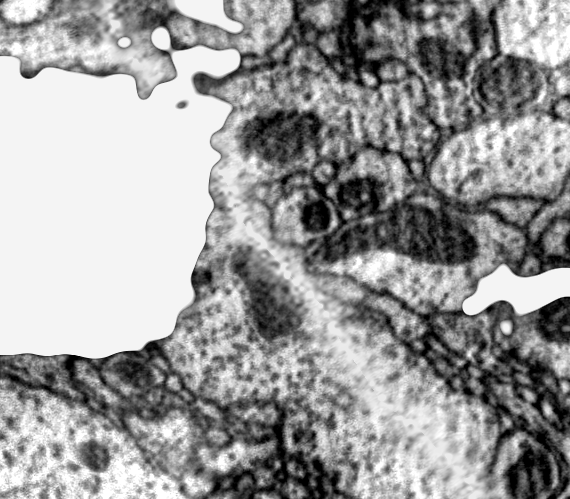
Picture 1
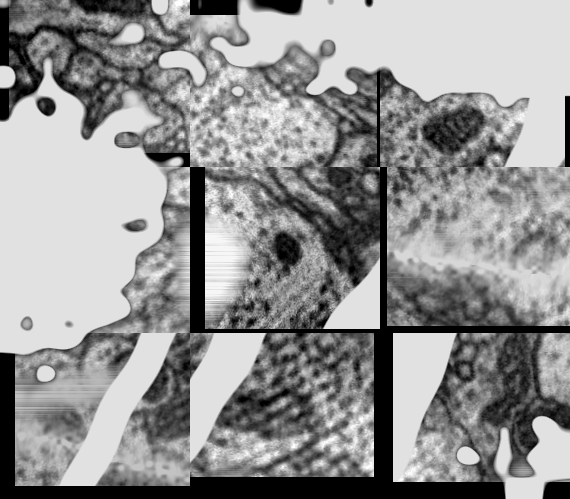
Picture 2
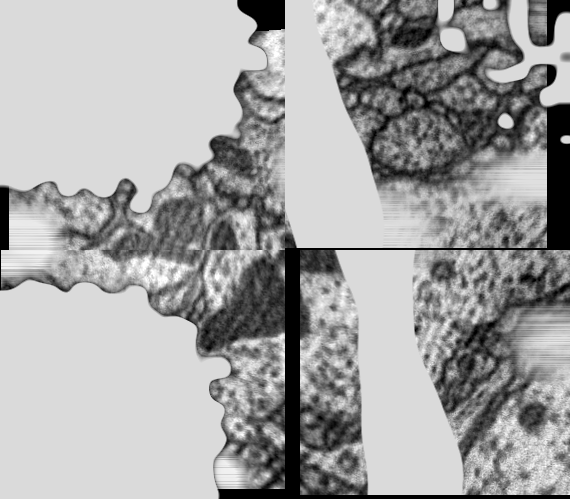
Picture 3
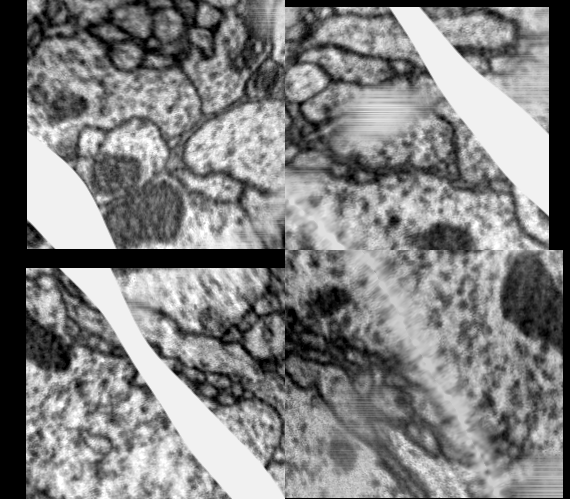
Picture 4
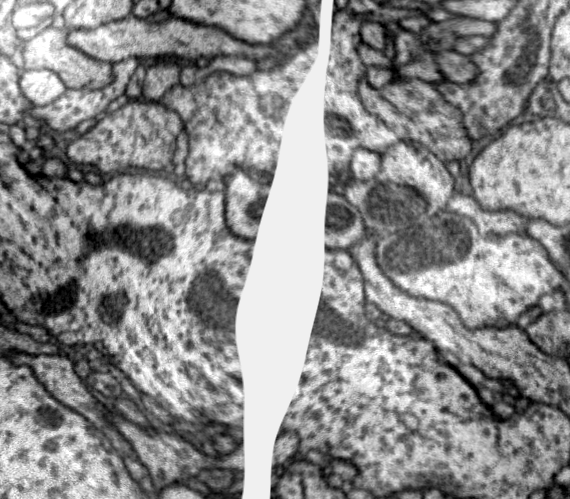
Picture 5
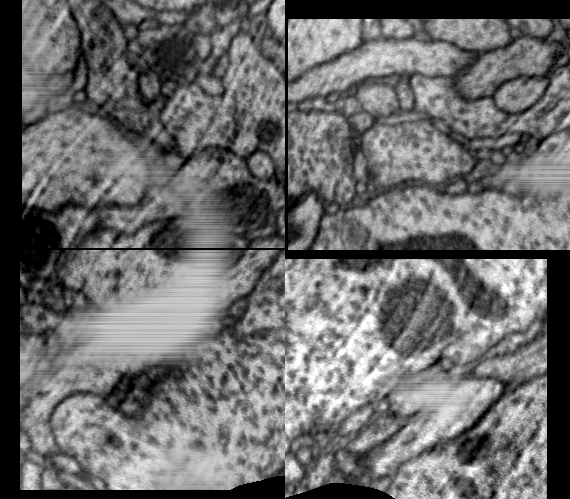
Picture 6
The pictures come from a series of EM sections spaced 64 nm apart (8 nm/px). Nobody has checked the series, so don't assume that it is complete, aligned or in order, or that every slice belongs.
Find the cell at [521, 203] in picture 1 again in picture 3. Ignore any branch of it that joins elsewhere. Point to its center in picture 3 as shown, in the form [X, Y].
[68, 246]

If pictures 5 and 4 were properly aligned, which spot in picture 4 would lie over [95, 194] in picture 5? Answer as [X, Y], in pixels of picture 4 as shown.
[355, 189]

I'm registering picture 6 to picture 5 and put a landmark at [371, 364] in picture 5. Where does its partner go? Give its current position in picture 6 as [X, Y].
[245, 368]

